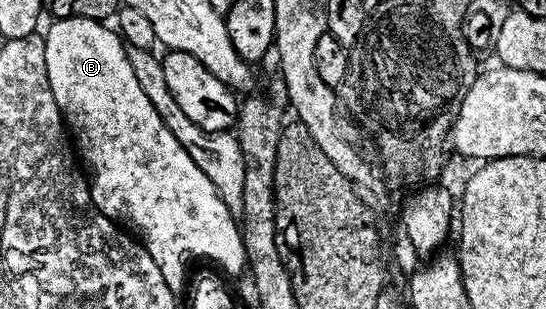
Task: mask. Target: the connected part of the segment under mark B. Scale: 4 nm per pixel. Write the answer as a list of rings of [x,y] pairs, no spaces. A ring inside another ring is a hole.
[[[66,16],[51,22],[48,32],[43,33],[46,74],[54,102],[58,102],[58,110],[70,129],[75,151],[90,173],[92,205],[106,218],[127,226],[133,233],[140,232],[136,234],[150,258],[158,262],[158,270],[162,270],[162,278],[166,278],[166,286],[170,286],[172,292],[181,291],[188,256],[205,256],[228,272],[243,273],[246,261],[237,217],[224,205],[210,178],[198,170],[194,158],[186,154],[178,138],[170,134],[166,122],[162,122],[158,110],[154,110],[154,102],[146,98],[130,66],[124,40],[111,28],[112,33],[107,23],[98,20]]]

